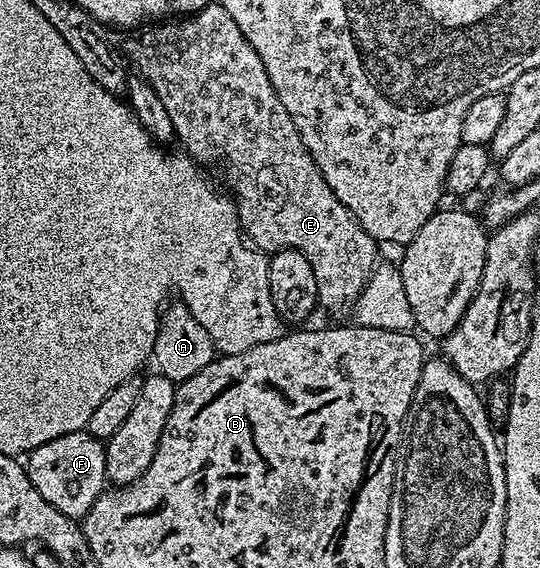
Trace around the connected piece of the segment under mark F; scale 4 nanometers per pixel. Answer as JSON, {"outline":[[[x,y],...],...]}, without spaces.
{"outline":[[[86,430],[68,432],[68,436],[56,436],[56,440],[40,444],[40,448],[30,451],[24,465],[32,488],[36,488],[52,508],[60,508],[60,512],[69,518],[85,519],[94,501],[108,486],[106,442],[93,438]]]}

